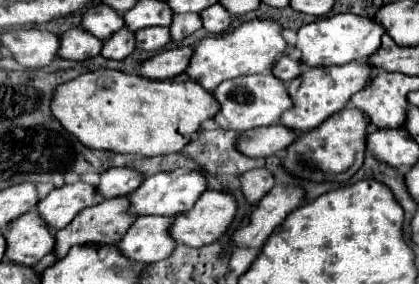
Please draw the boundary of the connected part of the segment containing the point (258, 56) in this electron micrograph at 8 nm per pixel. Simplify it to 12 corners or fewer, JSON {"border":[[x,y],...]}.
{"border":[[276,20],[202,38],[188,74],[208,92],[270,72],[286,40]]}

